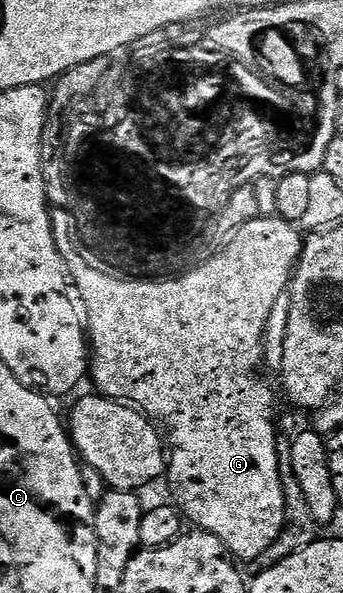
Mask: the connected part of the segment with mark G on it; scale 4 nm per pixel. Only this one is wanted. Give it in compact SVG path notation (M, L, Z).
M259 216L253 218L248 224L241 226L238 231L233 235L234 238L227 246L223 245L217 253L214 254L214 265L204 266L203 270L198 270L198 274L187 276L182 278L182 282L165 282L164 284L144 284L143 282L114 282L114 278L106 278L102 274L94 274L94 270L78 270L77 282L82 282L82 290L77 294L86 294L86 300L82 303L84 307L84 318L88 323L88 342L92 347L92 357L88 362L88 374L96 385L97 393L107 398L117 398L119 402L125 402L127 404L133 404L135 407L141 408L151 419L157 420L159 423L167 422L170 425L170 438L168 434L168 442L174 445L174 451L171 449L168 454L168 477L171 485L173 486L173 493L180 499L180 509L187 519L190 518L195 522L199 531L215 534L227 548L227 551L235 559L243 558L246 564L253 563L254 559L259 558L261 554L268 548L272 548L272 544L281 536L282 531L286 528L286 501L284 500L284 488L282 487L282 467L280 465L280 455L278 452L278 439L280 437L279 431L274 431L274 390L265 382L264 379L258 375L258 365L262 362L262 341L266 338L266 325L270 322L270 317L274 314L274 305L282 298L282 293L289 291L292 286L292 279L294 277L294 271L301 259L302 248L304 245L304 234L298 231L299 227L295 223L290 222L287 218L280 218L277 216L263 217Z

